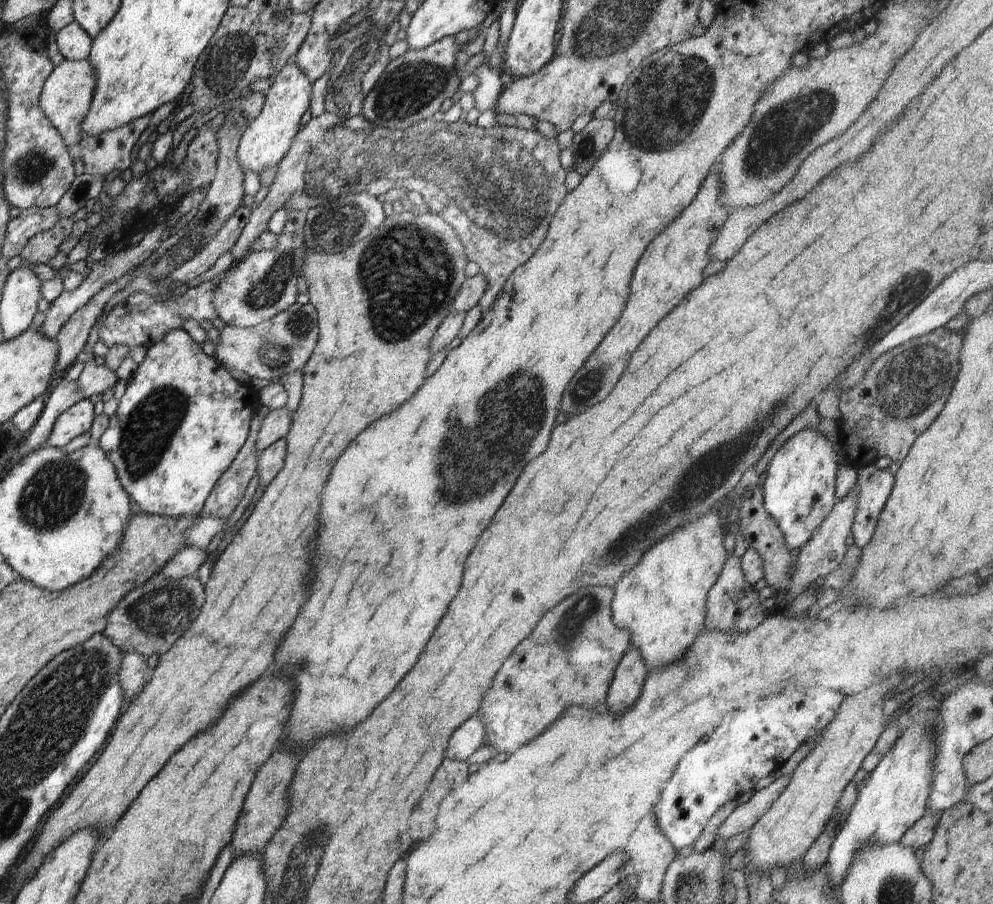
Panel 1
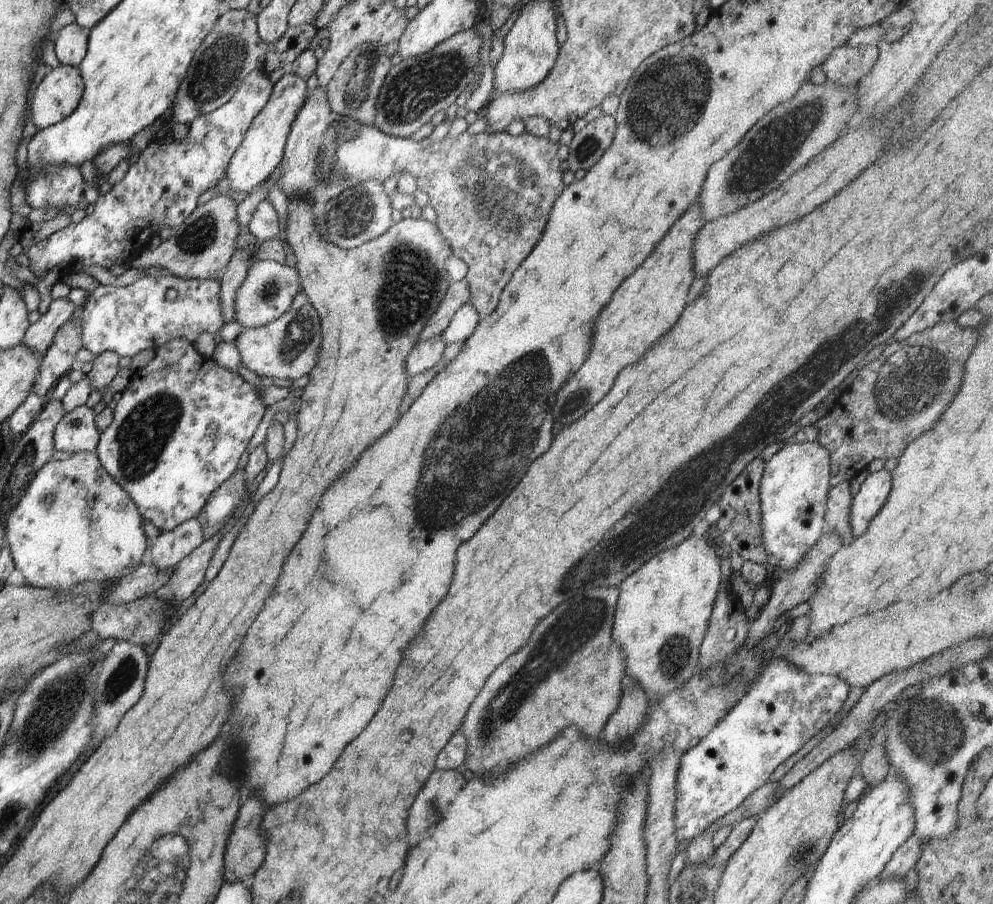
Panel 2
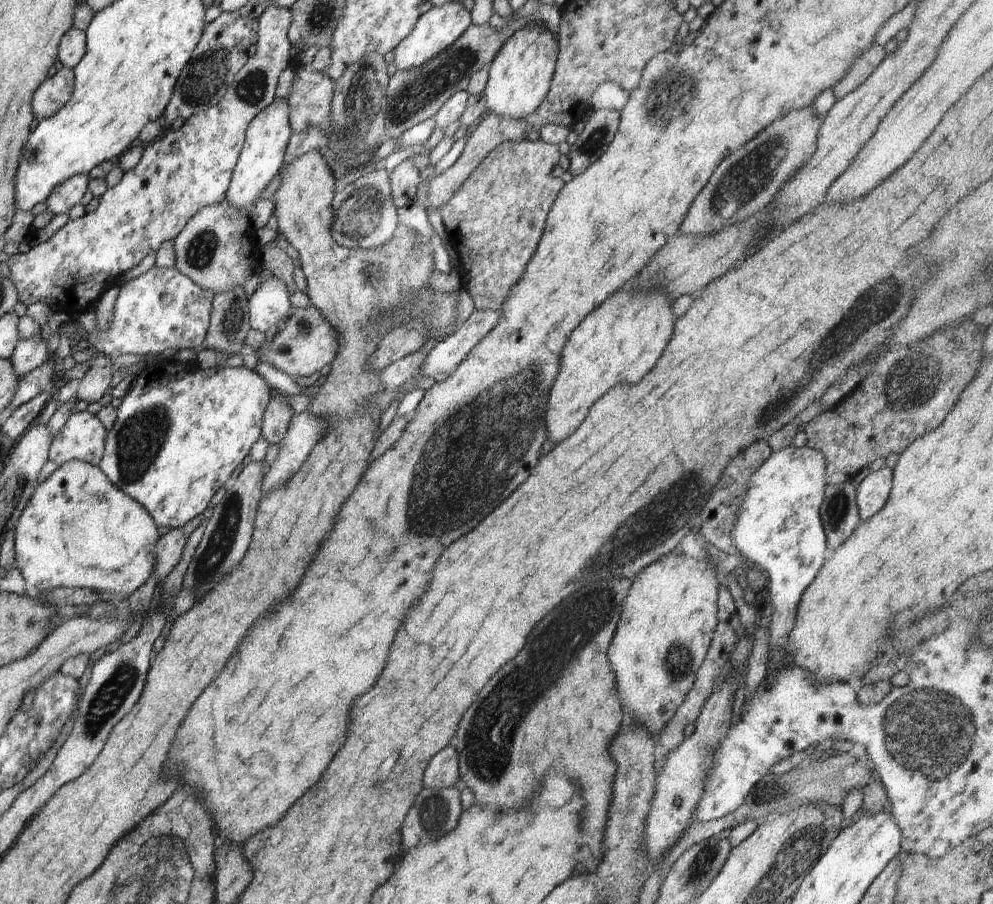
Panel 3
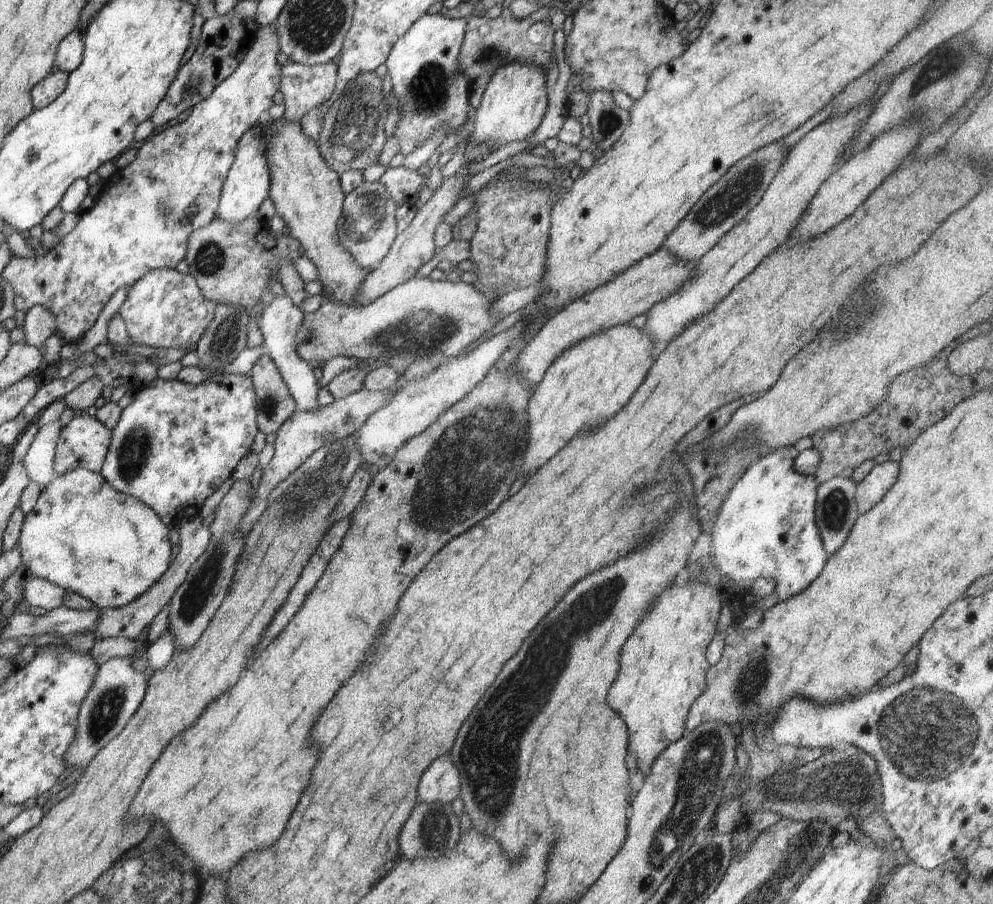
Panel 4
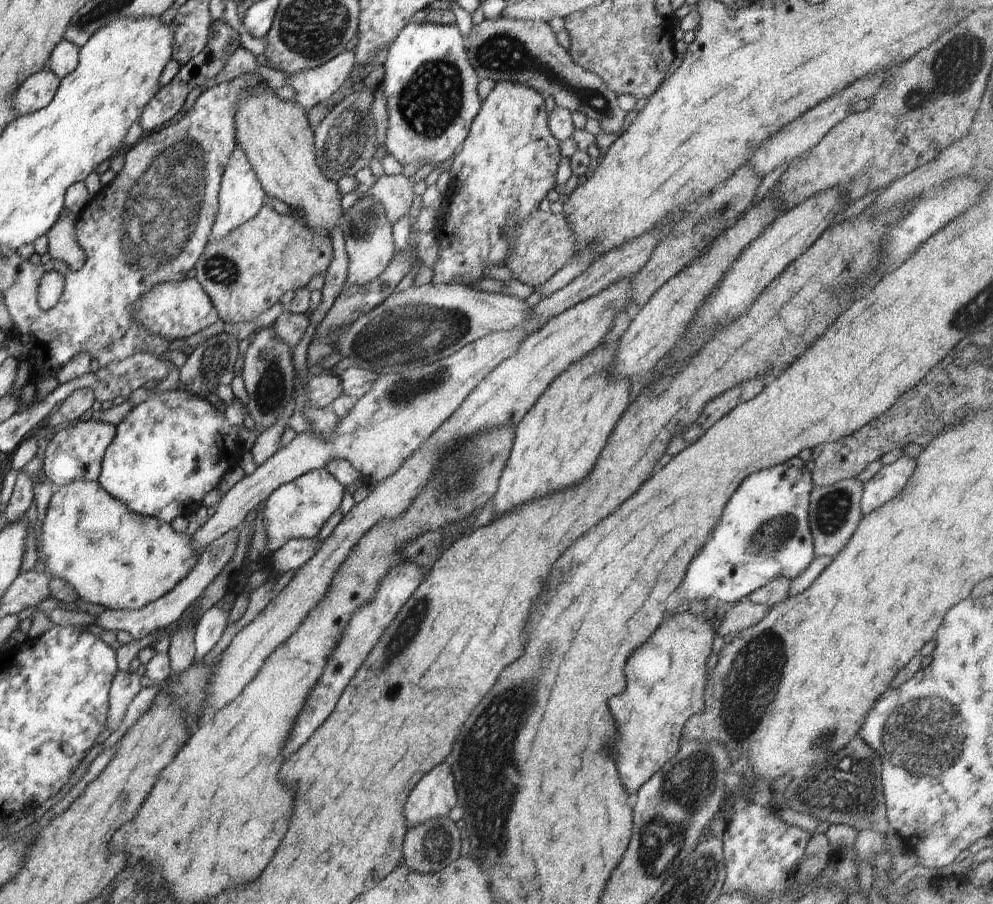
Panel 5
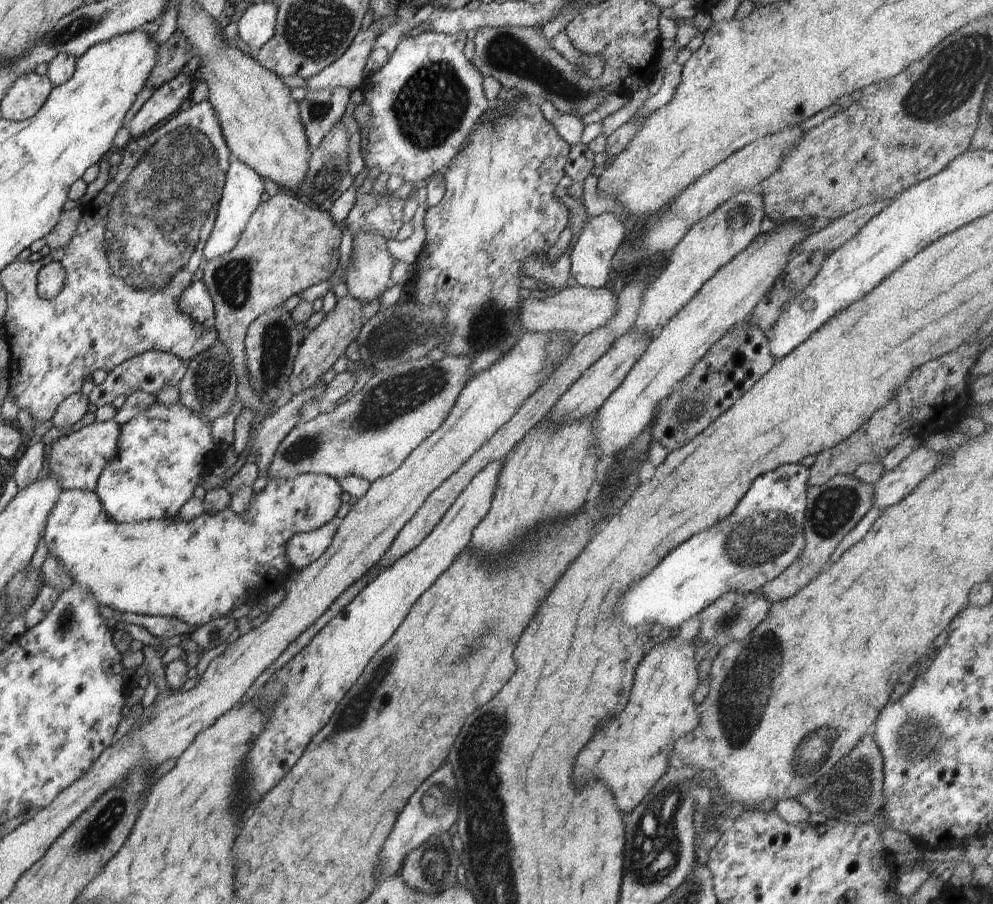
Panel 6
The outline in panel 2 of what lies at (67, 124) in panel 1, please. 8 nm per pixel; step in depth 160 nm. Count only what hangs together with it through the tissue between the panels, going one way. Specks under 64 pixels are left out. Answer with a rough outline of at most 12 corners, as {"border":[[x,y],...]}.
{"border":[[78,67],[46,74],[32,98],[32,121],[49,128],[80,104]]}

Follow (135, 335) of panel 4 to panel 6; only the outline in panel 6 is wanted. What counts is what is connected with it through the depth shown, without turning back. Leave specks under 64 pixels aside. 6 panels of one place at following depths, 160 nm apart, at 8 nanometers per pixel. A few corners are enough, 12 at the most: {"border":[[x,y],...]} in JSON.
{"border":[[202,281],[177,300],[180,312],[204,329],[214,328],[215,308]]}

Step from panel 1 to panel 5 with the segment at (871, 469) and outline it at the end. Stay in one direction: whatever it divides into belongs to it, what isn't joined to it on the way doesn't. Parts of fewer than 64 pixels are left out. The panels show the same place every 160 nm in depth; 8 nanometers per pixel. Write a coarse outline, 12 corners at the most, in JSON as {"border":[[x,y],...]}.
{"border":[[902,455],[863,484],[864,515],[893,499],[915,459]]}

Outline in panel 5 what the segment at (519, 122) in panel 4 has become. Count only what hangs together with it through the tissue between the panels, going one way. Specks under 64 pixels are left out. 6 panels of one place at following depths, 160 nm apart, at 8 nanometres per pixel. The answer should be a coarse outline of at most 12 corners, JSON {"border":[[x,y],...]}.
{"border":[[500,81],[450,166],[432,283],[505,266],[555,188],[545,97]]}

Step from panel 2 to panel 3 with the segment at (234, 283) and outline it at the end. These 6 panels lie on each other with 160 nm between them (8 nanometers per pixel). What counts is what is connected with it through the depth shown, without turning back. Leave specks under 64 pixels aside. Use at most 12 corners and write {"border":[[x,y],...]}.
{"border":[[240,286],[213,297],[202,348],[240,355],[250,330]]}

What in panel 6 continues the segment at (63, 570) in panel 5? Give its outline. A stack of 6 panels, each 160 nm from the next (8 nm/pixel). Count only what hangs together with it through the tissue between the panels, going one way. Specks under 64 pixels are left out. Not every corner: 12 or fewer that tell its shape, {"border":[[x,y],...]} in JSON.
{"border":[[322,473],[115,523],[62,490],[42,540],[120,613],[190,626],[283,587],[288,540],[346,498]]}

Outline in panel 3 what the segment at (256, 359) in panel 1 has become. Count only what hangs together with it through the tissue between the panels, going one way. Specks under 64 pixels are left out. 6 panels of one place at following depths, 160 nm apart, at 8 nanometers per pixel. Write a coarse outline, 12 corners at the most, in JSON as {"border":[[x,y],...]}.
{"border":[[297,308],[259,361],[293,380],[334,362],[338,330]]}

